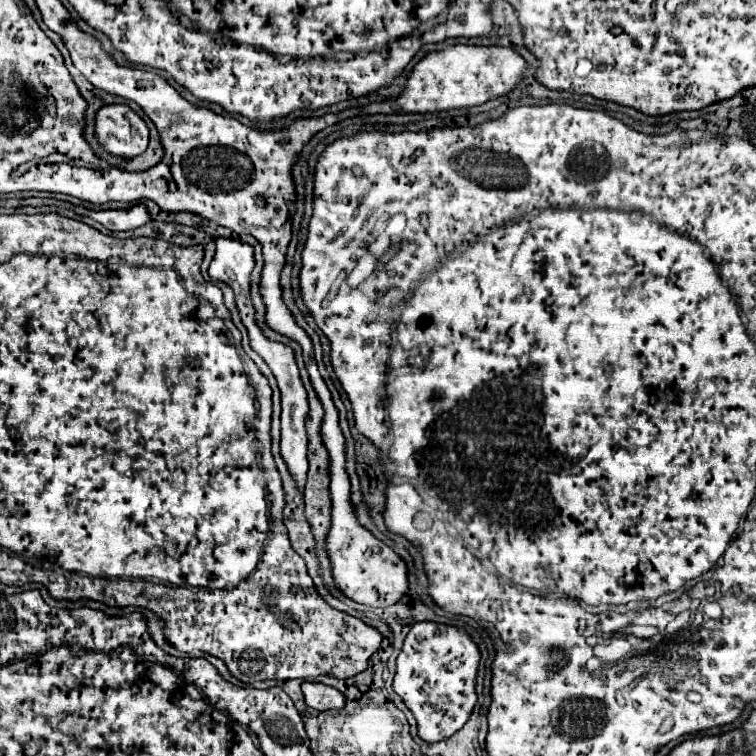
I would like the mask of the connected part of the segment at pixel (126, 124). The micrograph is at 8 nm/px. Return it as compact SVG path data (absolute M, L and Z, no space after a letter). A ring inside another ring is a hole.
M105 105L97 113L95 135L117 157L135 157L147 149L149 129L127 105Z

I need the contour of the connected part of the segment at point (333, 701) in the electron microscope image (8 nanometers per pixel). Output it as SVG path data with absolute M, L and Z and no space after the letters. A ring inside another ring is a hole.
M305 681L301 685L301 691L305 695L305 705L315 711L327 711L327 709L341 709L345 705L343 693L339 693L333 687L321 685L321 683L309 683Z

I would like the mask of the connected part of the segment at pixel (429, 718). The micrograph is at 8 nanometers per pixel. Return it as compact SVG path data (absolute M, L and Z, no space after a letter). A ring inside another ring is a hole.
M433 621L418 622L411 628L397 657L393 691L413 713L417 735L425 743L443 741L467 723L477 703L475 677L479 659L479 649L465 631Z

